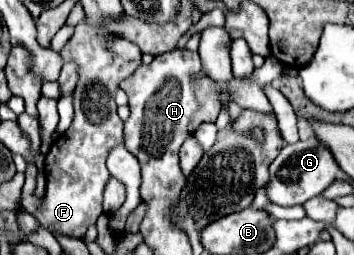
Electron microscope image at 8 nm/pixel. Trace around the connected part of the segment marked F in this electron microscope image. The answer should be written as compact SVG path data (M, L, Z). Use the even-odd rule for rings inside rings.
M78 23L76 33L60 51L64 61L76 61L80 81L74 91L74 121L58 141L52 143L46 155L46 195L42 205L34 211L40 227L54 235L68 235L80 239L90 225L102 215L102 191L110 179L106 169L106 155L110 147L124 143L124 123L116 113L114 93L122 79L132 75L140 65L140 49L128 39L108 39L96 27Z

